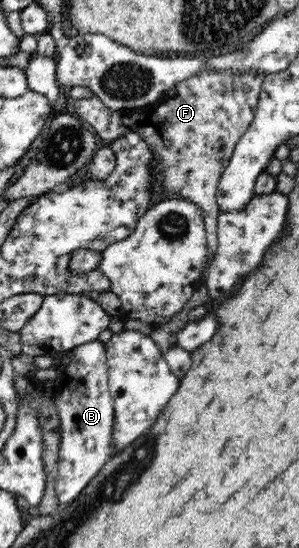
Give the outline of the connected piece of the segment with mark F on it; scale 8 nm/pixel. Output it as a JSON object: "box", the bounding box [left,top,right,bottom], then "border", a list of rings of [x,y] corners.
{"box":[73,70,265,261],"border":[[[201,70],[166,89],[157,101],[150,103],[149,108],[137,110],[135,116],[130,110],[109,109],[95,95],[76,99],[73,109],[75,115],[98,134],[102,146],[110,146],[125,133],[140,133],[158,159],[163,189],[196,203],[203,210],[207,259],[212,261],[218,247],[220,207],[216,195],[219,179],[231,161],[237,141],[254,120],[265,75],[265,72],[257,70],[234,74]]]}

